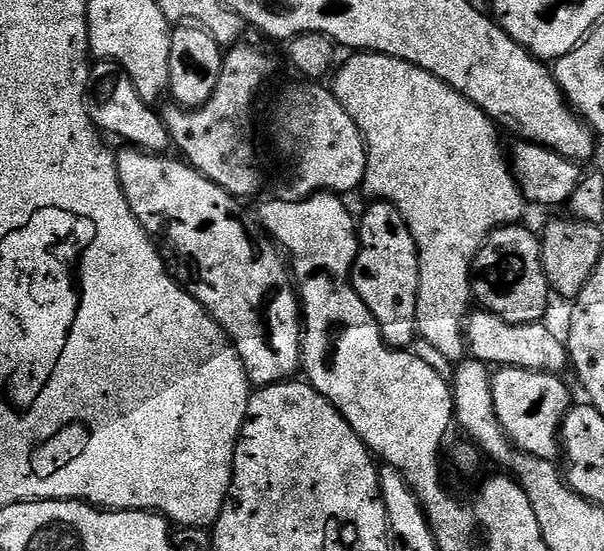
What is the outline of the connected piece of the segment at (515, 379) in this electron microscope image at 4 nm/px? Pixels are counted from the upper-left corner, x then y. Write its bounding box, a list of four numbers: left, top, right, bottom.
[492,367,572,464]

